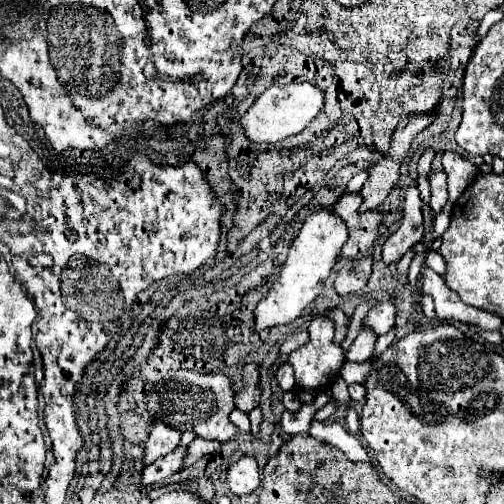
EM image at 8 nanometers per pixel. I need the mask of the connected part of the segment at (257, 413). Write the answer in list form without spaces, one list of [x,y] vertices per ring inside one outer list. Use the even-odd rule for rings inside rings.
[[[260,407],[252,409],[252,411],[248,413],[248,417],[250,423],[252,423],[252,435],[254,435],[254,437],[258,437],[258,433],[260,433],[260,427],[262,427],[262,421],[264,421],[264,415],[262,415],[262,409],[260,409]]]

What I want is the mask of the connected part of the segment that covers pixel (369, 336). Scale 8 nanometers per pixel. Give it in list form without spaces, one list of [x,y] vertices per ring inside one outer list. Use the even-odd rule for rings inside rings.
[[[362,327],[360,333],[358,333],[358,337],[350,345],[350,349],[346,351],[346,359],[348,361],[358,361],[358,363],[368,361],[374,355],[376,339],[378,339],[378,335],[374,333],[372,327]]]

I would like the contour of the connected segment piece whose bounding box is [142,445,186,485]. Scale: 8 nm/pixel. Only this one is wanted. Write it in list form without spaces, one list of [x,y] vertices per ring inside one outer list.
[[[178,447],[176,451],[172,451],[170,455],[164,455],[162,459],[156,459],[152,465],[148,465],[144,469],[142,475],[142,483],[150,485],[150,483],[158,483],[170,475],[174,475],[176,471],[180,471],[180,467],[184,465],[184,457],[186,457],[186,447]]]

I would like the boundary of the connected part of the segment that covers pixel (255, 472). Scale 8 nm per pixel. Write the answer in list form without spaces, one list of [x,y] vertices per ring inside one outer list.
[[[244,455],[228,469],[228,487],[236,495],[248,495],[260,487],[260,469],[254,457]]]

